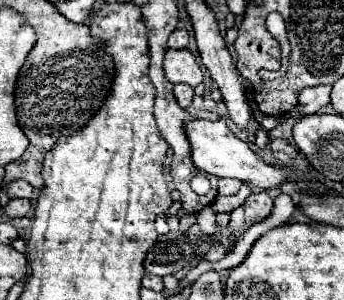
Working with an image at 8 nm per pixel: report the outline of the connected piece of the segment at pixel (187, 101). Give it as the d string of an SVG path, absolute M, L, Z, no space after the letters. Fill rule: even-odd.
M175 84L175 90L173 90L177 102L181 108L189 108L191 106L191 100L193 100L193 88L187 86L187 84Z

